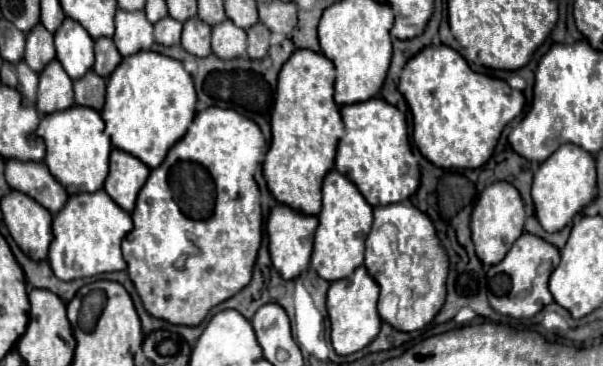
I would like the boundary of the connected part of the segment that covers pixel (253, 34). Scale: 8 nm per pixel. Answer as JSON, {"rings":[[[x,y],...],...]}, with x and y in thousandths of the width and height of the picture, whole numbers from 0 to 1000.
{"rings":[[[426,63],[410,85],[410,156],[413,161],[436,161],[436,150],[443,150],[446,134],[446,101],[449,85]]]}

